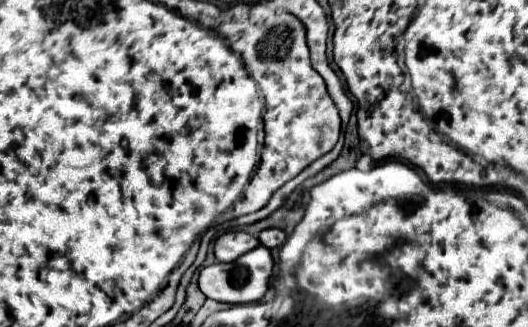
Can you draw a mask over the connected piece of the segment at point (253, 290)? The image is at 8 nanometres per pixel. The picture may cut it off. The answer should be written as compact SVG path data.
M258 246L234 262L228 262L228 264L216 262L216 264L202 268L198 284L206 298L212 298L218 302L226 302L226 304L258 302L268 290L268 280L272 276L272 268L274 268L274 260L270 256L270 250L266 246Z

